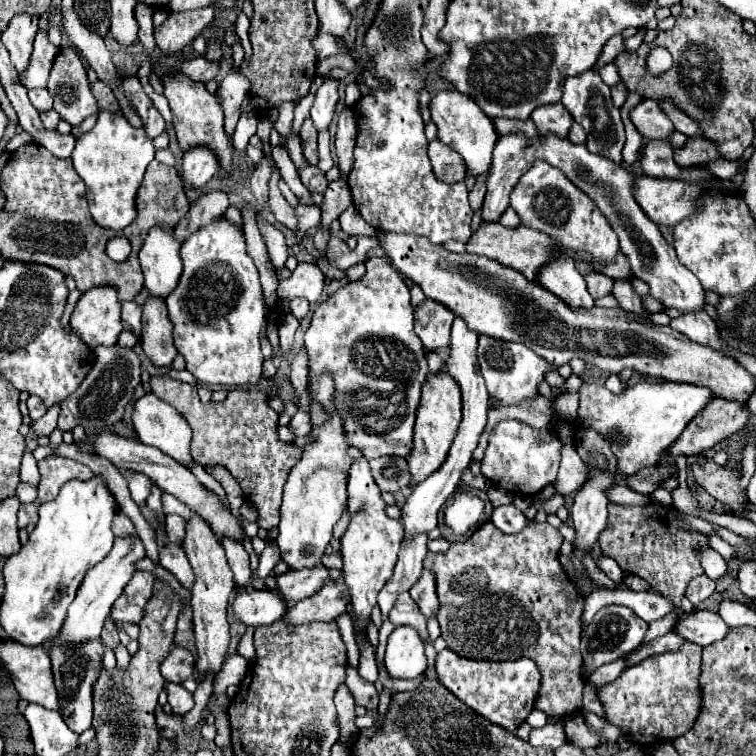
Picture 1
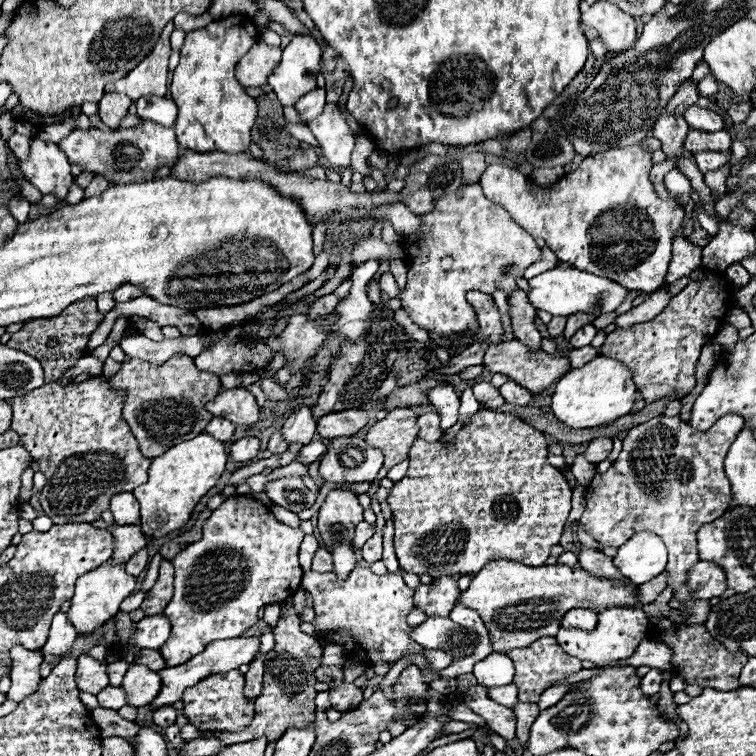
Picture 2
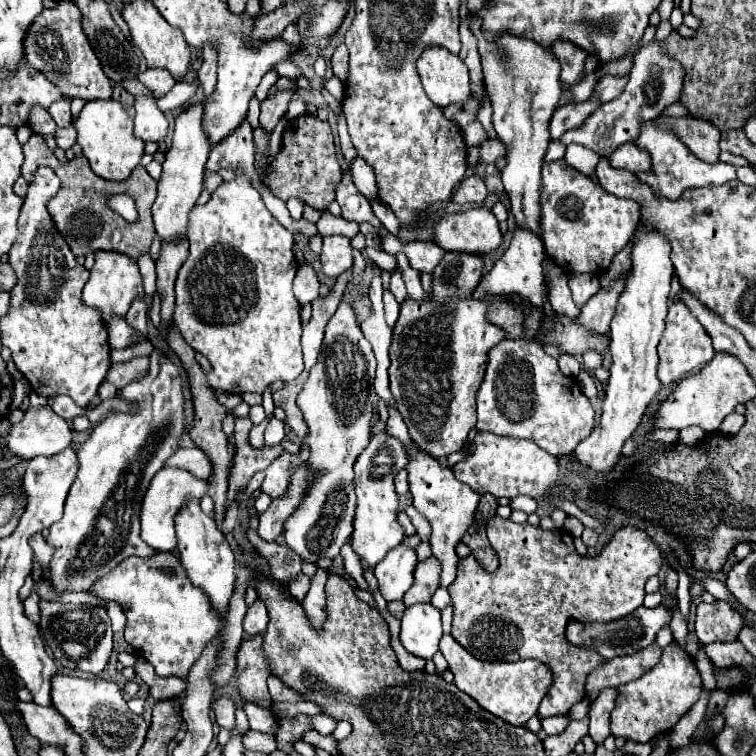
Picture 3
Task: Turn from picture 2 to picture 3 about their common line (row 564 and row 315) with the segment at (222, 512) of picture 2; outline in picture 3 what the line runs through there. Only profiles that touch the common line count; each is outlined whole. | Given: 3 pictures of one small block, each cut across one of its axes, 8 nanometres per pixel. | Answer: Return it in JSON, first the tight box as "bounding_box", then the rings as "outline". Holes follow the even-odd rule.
{"bounding_box":[174,172,304,394],"outline":[[[236,172],[236,180],[218,186],[208,204],[194,206],[190,212],[188,242],[190,256],[176,278],[174,324],[182,338],[212,364],[208,384],[214,390],[228,394],[262,394],[266,386],[276,380],[296,380],[304,370],[304,362],[300,346],[300,304],[292,294],[292,280],[298,270],[292,252],[294,240],[292,234],[268,212],[248,176]]]}

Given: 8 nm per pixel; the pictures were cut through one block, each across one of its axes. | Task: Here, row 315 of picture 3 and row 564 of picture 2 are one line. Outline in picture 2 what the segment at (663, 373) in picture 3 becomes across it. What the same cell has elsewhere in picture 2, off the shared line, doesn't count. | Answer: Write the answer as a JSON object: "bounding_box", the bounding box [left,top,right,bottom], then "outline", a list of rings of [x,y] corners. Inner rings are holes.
{"bounding_box":[580,414,744,624],"outline":[[[736,414],[722,416],[714,422],[714,426],[706,432],[694,432],[688,422],[680,420],[680,416],[658,416],[652,418],[634,430],[628,432],[624,438],[624,448],[618,460],[604,472],[596,474],[586,488],[586,508],[580,518],[584,530],[604,546],[622,546],[628,538],[634,536],[638,530],[654,530],[668,548],[668,586],[674,590],[674,598],[688,610],[680,608],[688,614],[686,624],[704,624],[706,614],[710,612],[708,602],[694,602],[690,592],[684,584],[688,568],[698,562],[696,550],[696,532],[702,524],[720,518],[732,506],[732,488],[724,474],[724,458],[730,444],[736,440],[740,430],[744,428],[744,420]]]}

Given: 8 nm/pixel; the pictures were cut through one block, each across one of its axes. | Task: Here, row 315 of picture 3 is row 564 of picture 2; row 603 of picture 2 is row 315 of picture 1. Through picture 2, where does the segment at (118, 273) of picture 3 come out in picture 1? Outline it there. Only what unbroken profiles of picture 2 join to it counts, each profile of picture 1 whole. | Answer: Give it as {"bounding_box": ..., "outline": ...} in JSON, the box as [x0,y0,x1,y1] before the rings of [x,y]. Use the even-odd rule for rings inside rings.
{"bounding_box":[70,286,122,346],"outline":[[[98,286],[84,292],[70,316],[72,328],[90,346],[112,346],[122,332],[122,302],[114,286]]]}

